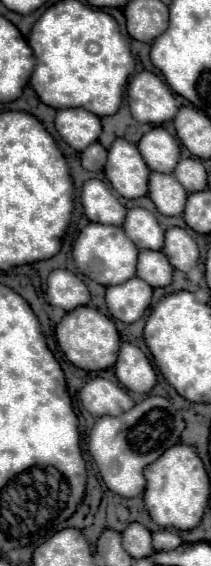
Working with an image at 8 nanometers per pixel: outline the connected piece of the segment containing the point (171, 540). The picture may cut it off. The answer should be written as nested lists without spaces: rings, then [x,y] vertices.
[[[168,530],[154,532],[152,540],[154,540],[154,550],[174,550],[182,544],[182,538],[174,532],[168,532]]]

